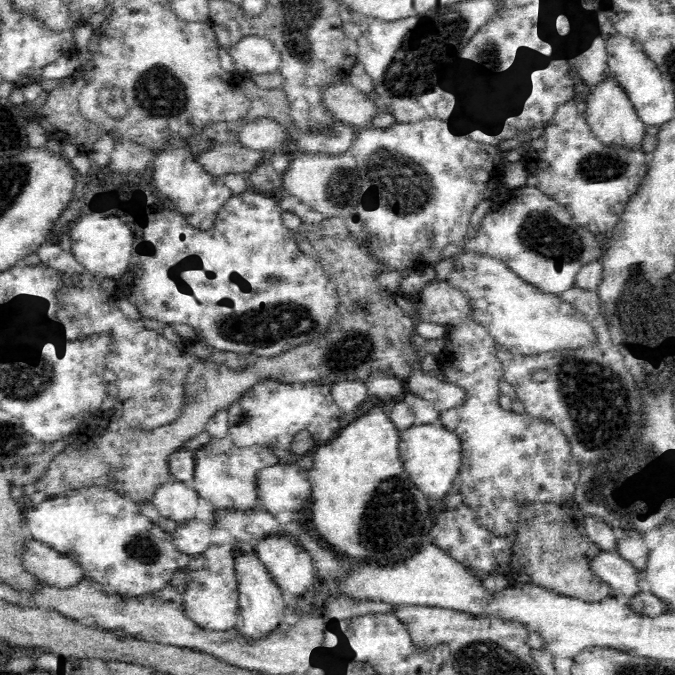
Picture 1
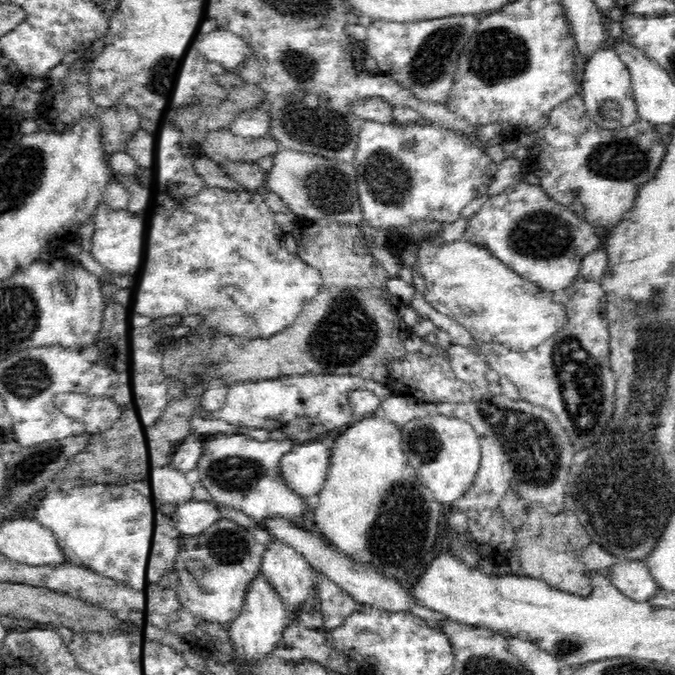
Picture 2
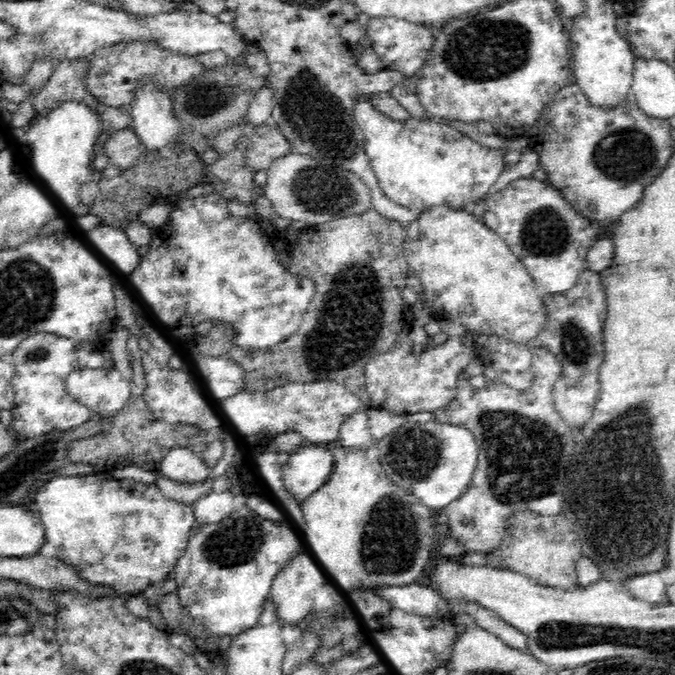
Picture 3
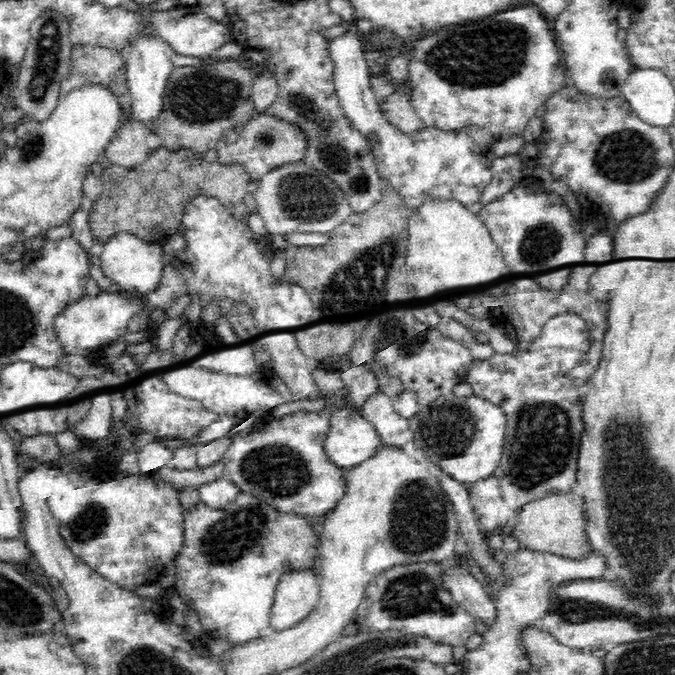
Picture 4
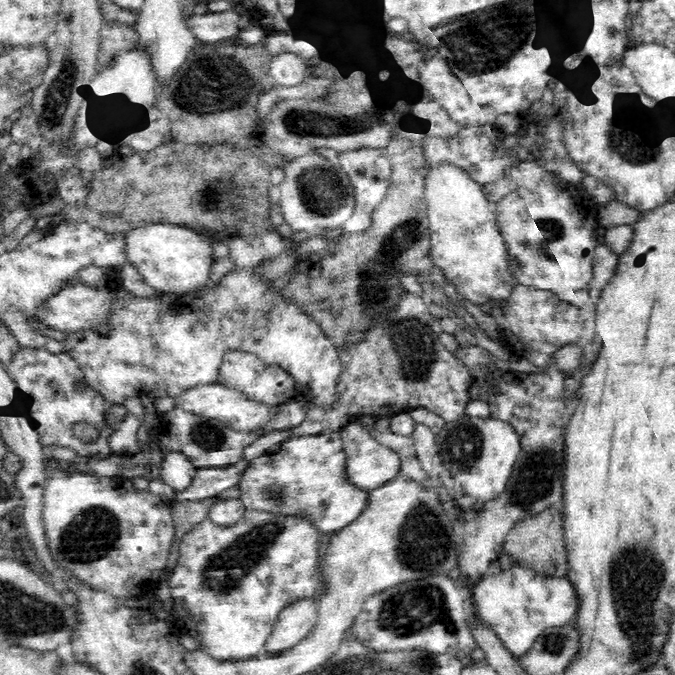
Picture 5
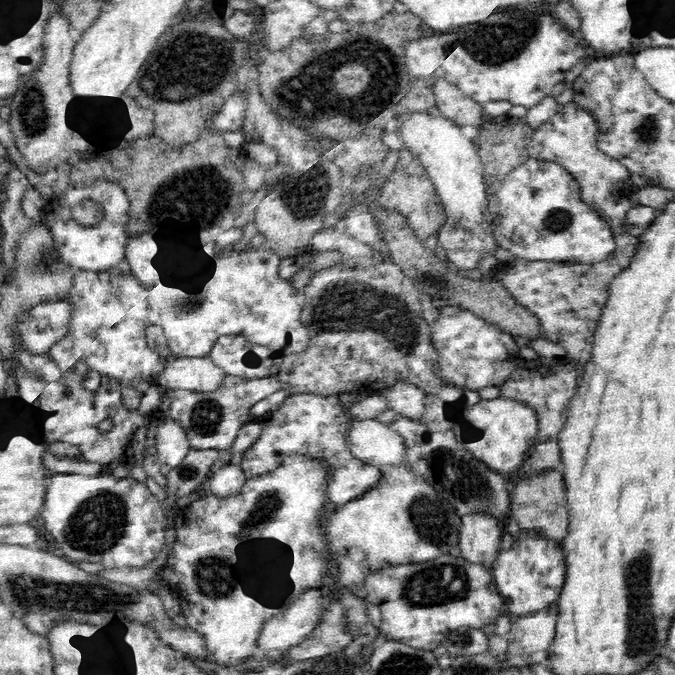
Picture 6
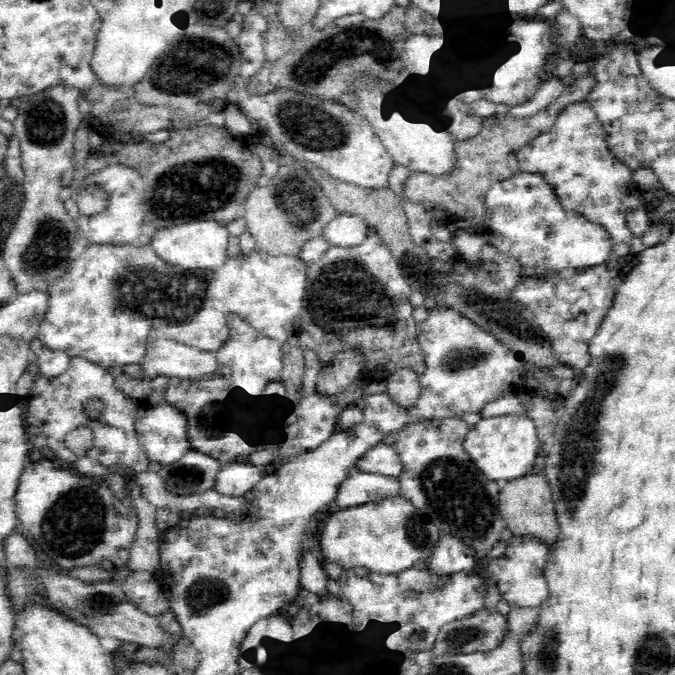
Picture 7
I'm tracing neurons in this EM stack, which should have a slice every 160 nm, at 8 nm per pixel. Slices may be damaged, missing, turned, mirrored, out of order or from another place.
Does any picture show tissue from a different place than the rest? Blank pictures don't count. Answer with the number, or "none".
none

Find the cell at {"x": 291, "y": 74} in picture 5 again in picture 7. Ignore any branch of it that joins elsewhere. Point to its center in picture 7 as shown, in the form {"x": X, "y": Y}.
{"x": 301, "y": 8}

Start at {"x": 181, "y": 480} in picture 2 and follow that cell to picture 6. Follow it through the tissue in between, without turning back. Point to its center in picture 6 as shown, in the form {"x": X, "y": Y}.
{"x": 172, "y": 442}

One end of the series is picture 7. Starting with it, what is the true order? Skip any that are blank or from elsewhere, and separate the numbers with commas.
7, 6, 5, 4, 3, 2, 1

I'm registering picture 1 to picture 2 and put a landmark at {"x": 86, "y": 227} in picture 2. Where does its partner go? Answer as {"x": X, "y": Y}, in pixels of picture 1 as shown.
{"x": 76, "y": 222}

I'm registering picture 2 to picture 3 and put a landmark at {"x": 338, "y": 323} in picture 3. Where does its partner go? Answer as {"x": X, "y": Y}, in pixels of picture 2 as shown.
{"x": 340, "y": 313}

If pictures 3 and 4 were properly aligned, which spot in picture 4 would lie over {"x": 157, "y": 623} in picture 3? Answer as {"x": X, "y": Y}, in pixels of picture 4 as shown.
{"x": 162, "y": 617}

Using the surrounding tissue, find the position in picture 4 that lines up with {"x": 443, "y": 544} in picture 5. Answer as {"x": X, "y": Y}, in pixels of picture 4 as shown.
{"x": 442, "y": 521}

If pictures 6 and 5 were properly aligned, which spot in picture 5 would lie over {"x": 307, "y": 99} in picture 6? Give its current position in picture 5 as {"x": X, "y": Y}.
{"x": 321, "y": 108}

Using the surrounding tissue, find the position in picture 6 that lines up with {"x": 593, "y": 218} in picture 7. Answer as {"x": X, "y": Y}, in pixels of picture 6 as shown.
{"x": 602, "y": 207}

